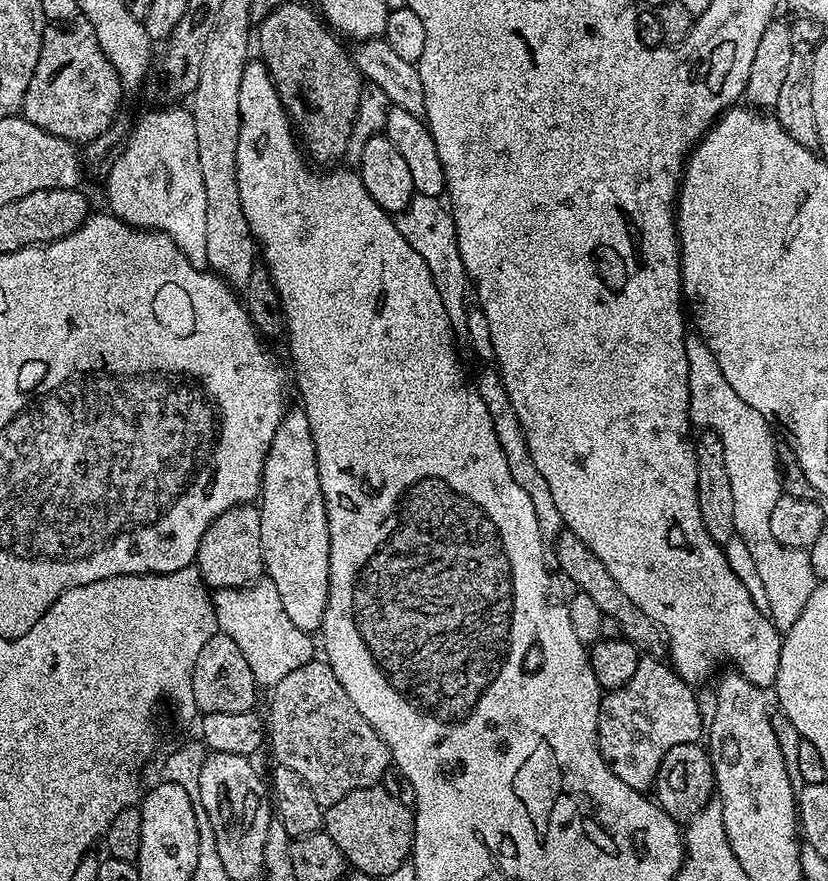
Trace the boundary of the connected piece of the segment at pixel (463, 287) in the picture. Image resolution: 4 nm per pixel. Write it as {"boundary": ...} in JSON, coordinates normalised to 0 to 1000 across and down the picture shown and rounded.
{"boundary":[[[525,222],[498,224],[492,236],[477,246],[481,261],[505,288],[510,288],[510,297],[519,302],[519,311],[524,316],[524,325],[529,325],[529,335],[534,338],[534,347],[539,347],[539,361],[543,361],[546,383],[551,386],[552,396],[566,394],[563,361],[568,348],[568,319],[565,308],[558,297],[558,288],[553,284],[553,270],[545,240],[535,226]]]}

